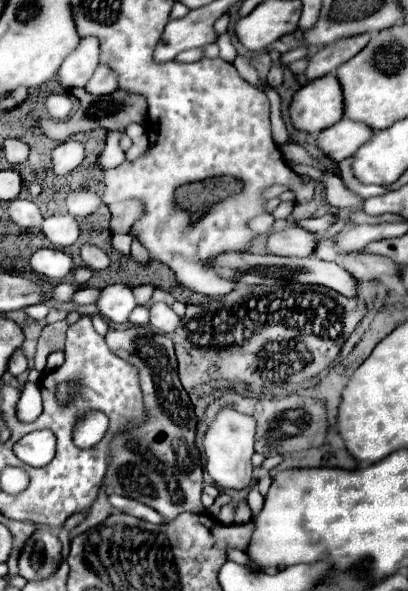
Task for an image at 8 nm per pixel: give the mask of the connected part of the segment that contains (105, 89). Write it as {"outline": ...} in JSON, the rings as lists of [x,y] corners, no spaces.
{"outline":[[[100,64],[98,70],[94,72],[92,80],[86,84],[86,90],[92,94],[112,94],[118,88],[116,72],[110,70],[110,66]]]}

